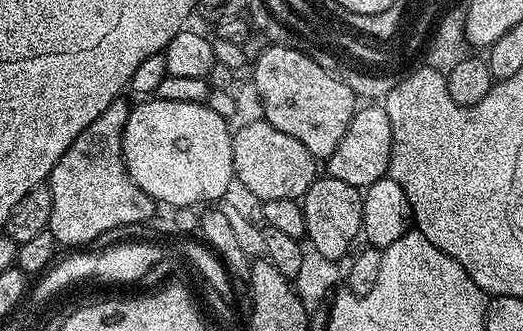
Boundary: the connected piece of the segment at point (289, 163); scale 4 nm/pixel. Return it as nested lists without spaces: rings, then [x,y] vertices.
[[[264,119],[250,121],[242,125],[233,134],[232,159],[237,184],[242,184],[259,202],[268,199],[292,199],[298,201],[312,187],[315,177],[319,176],[319,162],[300,143],[300,139],[292,139],[292,135],[284,135],[284,131],[272,127]]]

